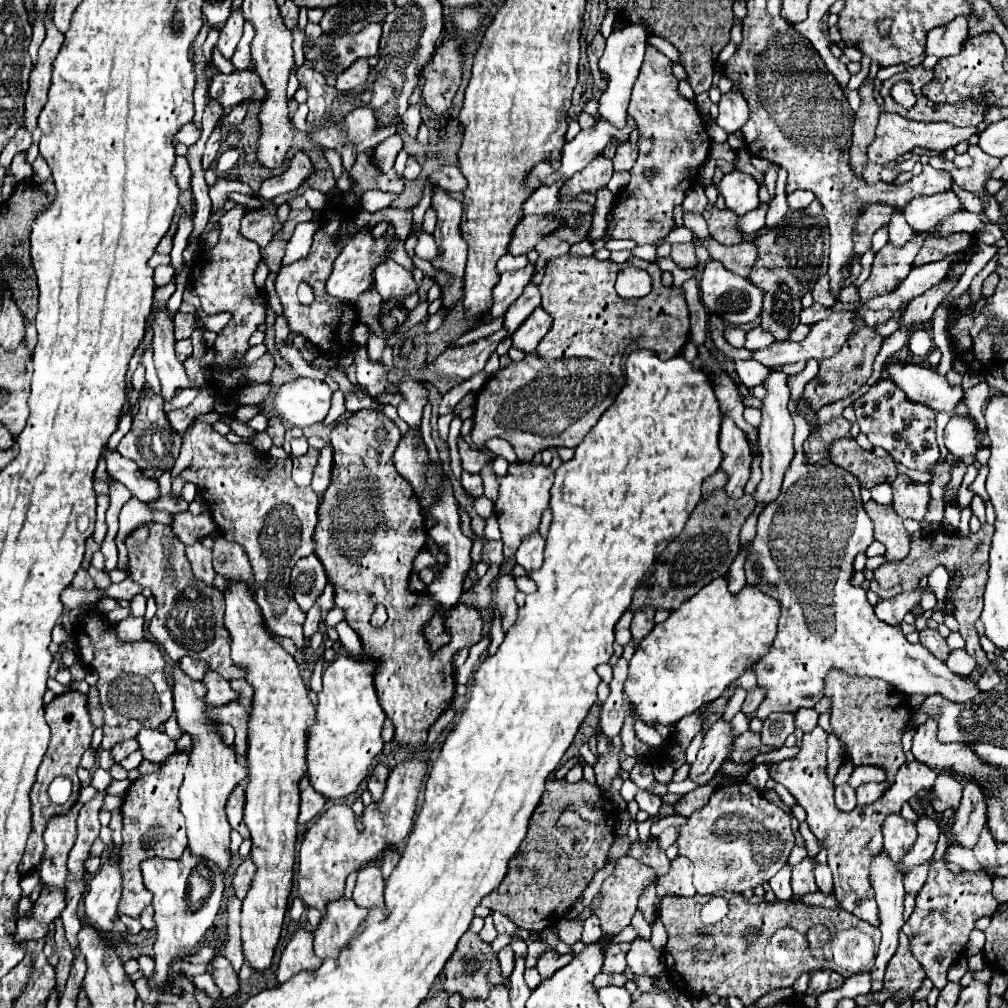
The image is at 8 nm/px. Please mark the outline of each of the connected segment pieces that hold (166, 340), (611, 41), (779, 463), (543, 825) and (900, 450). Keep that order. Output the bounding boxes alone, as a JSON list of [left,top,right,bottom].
[[154,307,199,399],[598,25,648,129],[754,373,794,505],[482,779,616,933],[852,379,940,471]]

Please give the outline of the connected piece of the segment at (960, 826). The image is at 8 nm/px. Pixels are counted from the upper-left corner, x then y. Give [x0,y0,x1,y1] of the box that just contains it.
[952,779,988,847]

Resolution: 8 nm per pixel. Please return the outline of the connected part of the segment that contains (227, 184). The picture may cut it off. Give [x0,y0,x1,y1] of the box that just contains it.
[210,179,248,213]

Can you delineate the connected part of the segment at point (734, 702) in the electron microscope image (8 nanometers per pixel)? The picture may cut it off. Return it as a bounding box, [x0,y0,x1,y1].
[722,687,746,721]

